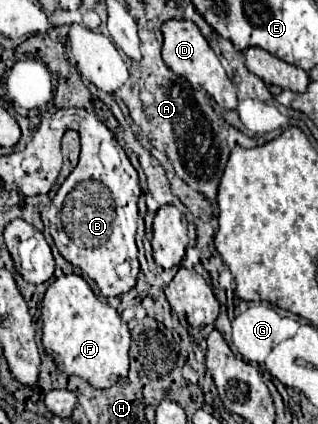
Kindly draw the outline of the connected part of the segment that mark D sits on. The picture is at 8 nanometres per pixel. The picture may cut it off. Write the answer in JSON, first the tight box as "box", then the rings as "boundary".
{"box":[161,19,237,109],"boundary":[[[169,19],[161,25],[163,31],[163,61],[165,65],[185,77],[193,89],[201,89],[207,91],[221,109],[235,109],[237,107],[237,91],[233,87],[233,83],[229,81],[221,61],[217,59],[217,55],[213,53],[213,49],[209,47],[207,39],[201,35],[201,31],[197,29],[197,25],[193,21],[185,21],[185,19]]]}

